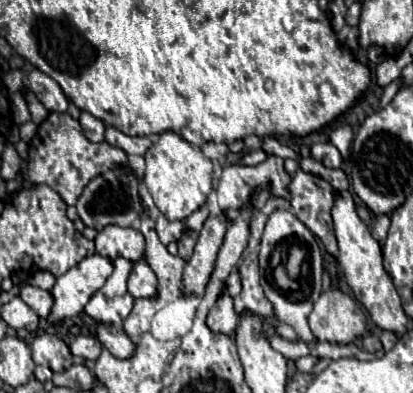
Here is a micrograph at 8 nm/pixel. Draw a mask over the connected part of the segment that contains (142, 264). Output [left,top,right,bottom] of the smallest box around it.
[127,260,157,298]

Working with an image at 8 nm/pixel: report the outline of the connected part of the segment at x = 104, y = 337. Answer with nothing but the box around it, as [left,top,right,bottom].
[95,324,135,358]

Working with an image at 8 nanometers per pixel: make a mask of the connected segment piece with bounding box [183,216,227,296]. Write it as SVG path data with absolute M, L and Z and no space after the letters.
M211 216L203 224L203 230L199 232L197 246L193 256L187 260L185 272L183 272L183 284L185 284L185 296L203 296L205 286L209 282L209 276L215 268L217 252L223 244L223 236L227 230L227 218L225 216Z

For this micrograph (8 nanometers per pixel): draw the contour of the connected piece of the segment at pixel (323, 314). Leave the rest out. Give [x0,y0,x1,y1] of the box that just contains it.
[309,288,367,344]

